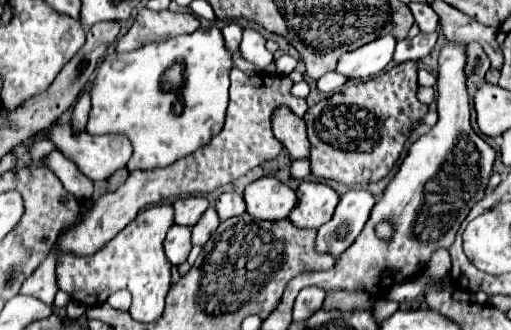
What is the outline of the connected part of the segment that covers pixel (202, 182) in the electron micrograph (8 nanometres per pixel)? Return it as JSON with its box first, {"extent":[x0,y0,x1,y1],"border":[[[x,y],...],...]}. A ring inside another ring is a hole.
{"extent":[21,70,307,304],"border":[[[231,70],[231,88],[229,88],[229,106],[227,106],[227,120],[223,130],[203,148],[197,152],[165,166],[165,168],[151,168],[151,170],[137,170],[131,172],[129,178],[121,188],[117,188],[111,194],[105,194],[97,198],[91,208],[87,210],[83,222],[75,226],[73,230],[59,236],[57,244],[53,246],[53,252],[39,264],[39,268],[25,280],[21,286],[21,294],[35,296],[43,300],[45,304],[53,304],[57,294],[57,258],[61,254],[75,254],[75,256],[91,256],[97,250],[101,250],[117,232],[121,232],[141,208],[149,204],[157,204],[169,196],[183,196],[183,194],[203,194],[213,192],[215,188],[221,188],[225,184],[231,184],[245,172],[253,170],[255,166],[273,160],[281,150],[281,142],[271,132],[271,114],[277,106],[285,104],[289,106],[297,116],[303,116],[307,110],[307,102],[303,98],[291,96],[293,82],[289,78],[279,76],[261,76],[263,84],[251,84],[251,80],[239,70]]]}

